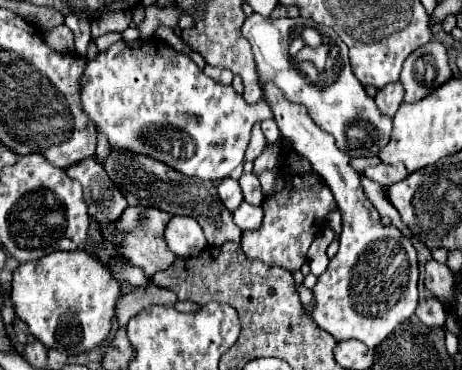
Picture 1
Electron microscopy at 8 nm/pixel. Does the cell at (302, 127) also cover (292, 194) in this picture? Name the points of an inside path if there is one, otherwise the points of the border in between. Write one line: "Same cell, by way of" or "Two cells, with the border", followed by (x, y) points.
Two cells, with the border (284, 140), (287, 140), (294, 146), (294, 150), (301, 157), (309, 160), (310, 168), (313, 168), (313, 171), (322, 177), (322, 180)

